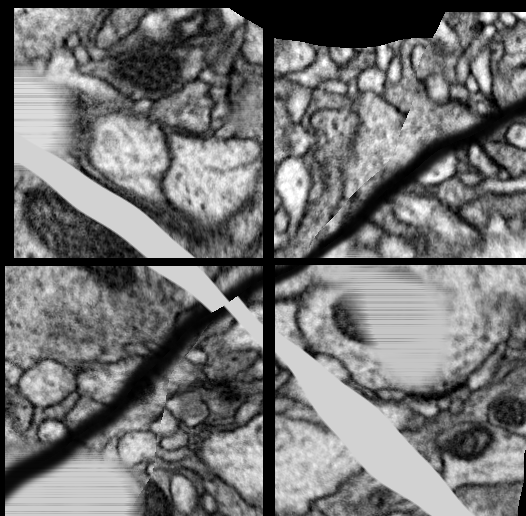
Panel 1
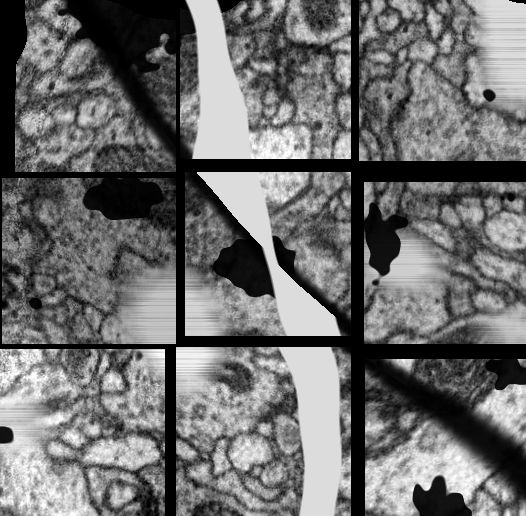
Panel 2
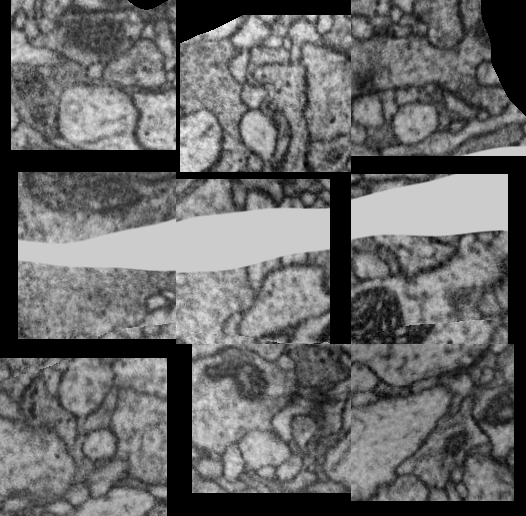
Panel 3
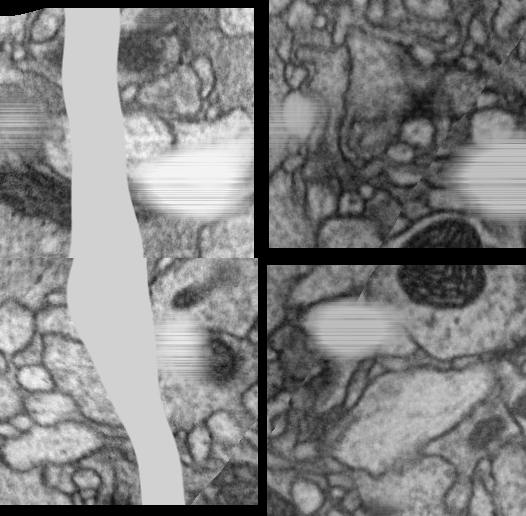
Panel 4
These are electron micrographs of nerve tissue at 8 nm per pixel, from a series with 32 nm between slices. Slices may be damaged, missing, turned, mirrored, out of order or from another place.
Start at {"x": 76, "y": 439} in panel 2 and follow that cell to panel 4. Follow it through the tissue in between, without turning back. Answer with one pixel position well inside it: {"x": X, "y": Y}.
{"x": 3, "y": 429}

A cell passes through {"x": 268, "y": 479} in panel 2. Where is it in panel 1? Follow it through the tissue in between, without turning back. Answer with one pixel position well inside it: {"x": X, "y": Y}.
{"x": 177, "y": 441}

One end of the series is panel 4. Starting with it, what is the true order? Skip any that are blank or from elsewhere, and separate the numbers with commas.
4, 3, 1, 2

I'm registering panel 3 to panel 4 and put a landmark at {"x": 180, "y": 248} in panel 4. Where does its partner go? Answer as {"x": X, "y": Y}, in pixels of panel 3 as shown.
{"x": 170, "y": 277}

